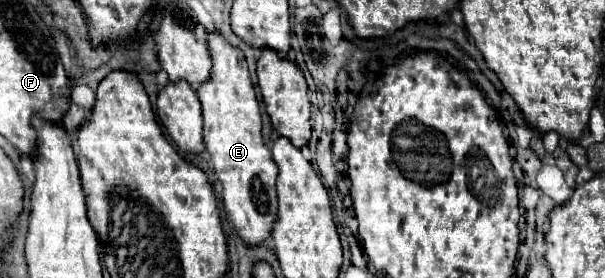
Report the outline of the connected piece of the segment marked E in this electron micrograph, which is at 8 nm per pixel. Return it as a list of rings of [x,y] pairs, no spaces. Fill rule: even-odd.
[[[208,33],[208,43],[212,55],[212,75],[210,81],[202,83],[202,87],[198,89],[198,99],[202,103],[202,115],[204,115],[204,145],[210,153],[214,175],[222,185],[222,203],[232,229],[246,245],[264,245],[272,237],[274,219],[278,219],[278,209],[274,209],[278,167],[270,155],[270,149],[262,141],[262,133],[260,133],[262,121],[260,121],[256,91],[250,81],[248,65],[244,61],[242,51],[232,47],[222,35],[214,35],[214,33]]]

